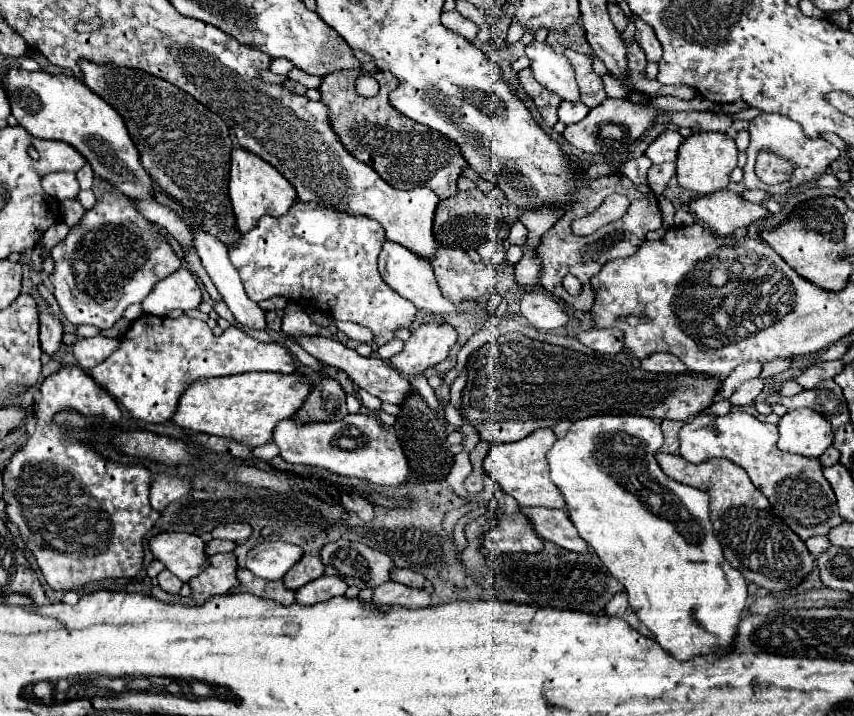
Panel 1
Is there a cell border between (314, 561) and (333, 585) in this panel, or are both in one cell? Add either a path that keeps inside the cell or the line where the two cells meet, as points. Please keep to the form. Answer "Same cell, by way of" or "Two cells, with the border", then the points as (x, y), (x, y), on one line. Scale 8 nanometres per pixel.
Two cells, with the border (295, 591), (301, 588), (301, 586), (306, 586), (309, 582), (315, 581), (317, 580), (317, 578), (320, 578), (324, 575)

